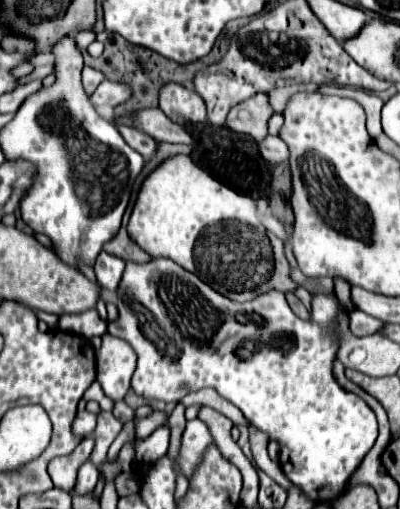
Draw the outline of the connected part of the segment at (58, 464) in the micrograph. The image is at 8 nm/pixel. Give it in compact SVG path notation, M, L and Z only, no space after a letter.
M87 437L79 443L79 447L67 455L67 457L57 457L49 463L49 475L55 483L55 487L71 493L73 487L75 487L75 481L77 481L77 471L79 467L89 459L91 451L93 451L93 437Z

